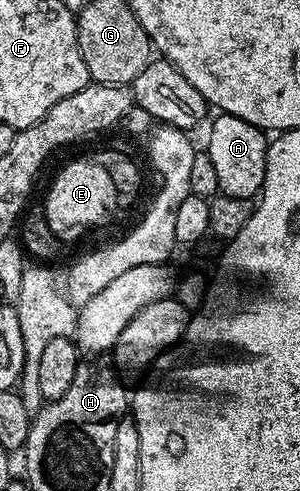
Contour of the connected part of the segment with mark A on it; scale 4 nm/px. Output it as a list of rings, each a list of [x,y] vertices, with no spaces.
[[[223,112],[215,116],[217,118],[211,119],[212,127],[208,130],[206,153],[214,164],[214,173],[218,176],[220,193],[235,198],[255,199],[264,189],[269,139],[265,131],[259,130],[257,126],[238,116]]]

